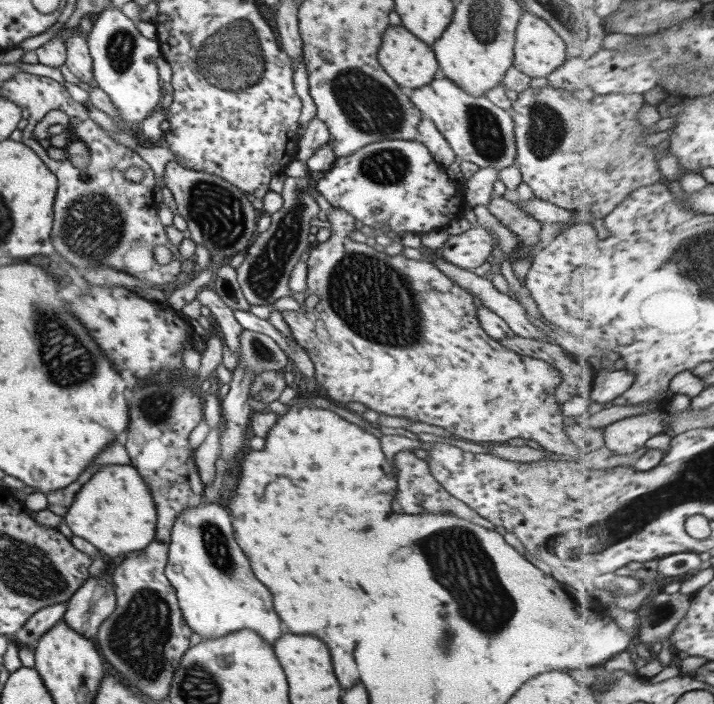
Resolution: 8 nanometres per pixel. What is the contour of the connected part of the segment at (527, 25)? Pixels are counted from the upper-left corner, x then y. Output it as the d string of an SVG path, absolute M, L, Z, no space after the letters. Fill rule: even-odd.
M524 12L519 17L512 66L531 78L545 77L566 60L563 39L541 18Z

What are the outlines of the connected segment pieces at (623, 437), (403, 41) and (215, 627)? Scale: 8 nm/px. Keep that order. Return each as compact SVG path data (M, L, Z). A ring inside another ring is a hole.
M659 410L614 422L603 428L605 453L629 456L645 447L651 436L665 433L666 415Z
M387 24L385 32L381 34L381 42L377 48L376 59L379 66L393 79L393 82L402 90L408 92L425 86L437 74L437 61L432 48L419 38L415 38L403 26Z
M202 501L199 506L187 508L175 518L171 526L169 546L167 546L167 562L163 570L164 576L175 589L176 601L185 624L199 638L216 638L237 630L253 630L267 644L275 642L284 631L277 614L273 612L269 590L253 576L249 570L247 558L235 544L229 524L229 513L221 502Z

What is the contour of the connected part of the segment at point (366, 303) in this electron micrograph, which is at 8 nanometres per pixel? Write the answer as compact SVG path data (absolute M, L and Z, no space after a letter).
M333 207L326 215L329 222L330 235L324 242L316 242L309 248L309 255L306 264L306 288L309 294L315 294L319 302L305 313L282 312L283 321L291 334L295 344L301 347L314 365L313 380L325 390L325 394L336 402L359 402L366 408L377 413L389 416L401 416L415 420L415 422L437 426L447 430L448 434L455 439L467 440L476 444L506 444L510 438L523 438L525 441L537 444L549 453L556 453L565 459L576 461L584 460L587 457L580 451L580 448L573 445L564 431L567 419L561 414L560 403L555 401L553 392L555 387L561 383L560 373L547 361L535 357L528 357L517 354L503 346L502 342L491 339L481 328L473 303L473 295L459 287L443 271L439 271L431 261L423 259L407 259L402 254L389 256L386 253L378 252L370 246L370 243L356 242L351 239L353 234L353 222L355 219L343 209Z

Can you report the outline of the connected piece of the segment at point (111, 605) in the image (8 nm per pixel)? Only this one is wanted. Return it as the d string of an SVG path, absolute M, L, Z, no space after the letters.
M90 577L68 598L62 620L77 634L90 639L115 609L115 590L100 577Z

